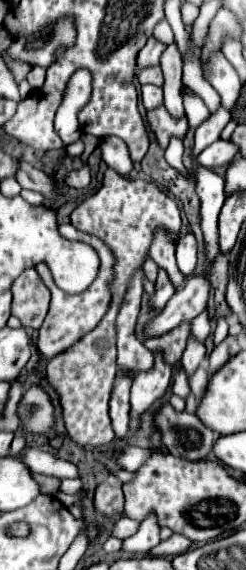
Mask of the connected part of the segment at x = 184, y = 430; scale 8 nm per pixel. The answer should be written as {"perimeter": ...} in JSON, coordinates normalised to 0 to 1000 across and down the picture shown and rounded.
{"perimeter":[[[667,707],[626,721],[626,746],[659,763],[659,777],[683,795],[764,809],[837,805],[870,781],[870,760],[821,746],[821,739],[756,721],[715,721],[691,707]]]}

